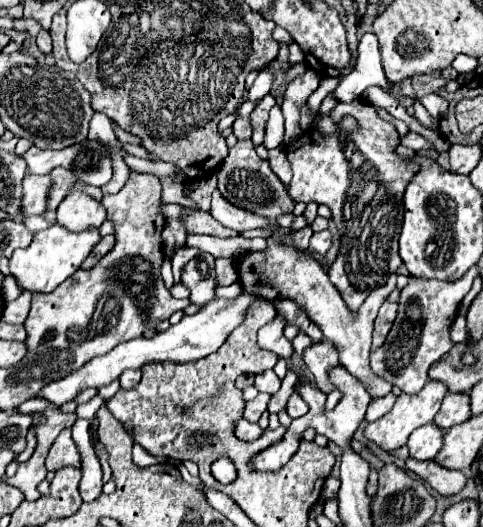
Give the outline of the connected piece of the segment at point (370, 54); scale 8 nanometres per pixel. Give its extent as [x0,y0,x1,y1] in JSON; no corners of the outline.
[334,32,388,102]

